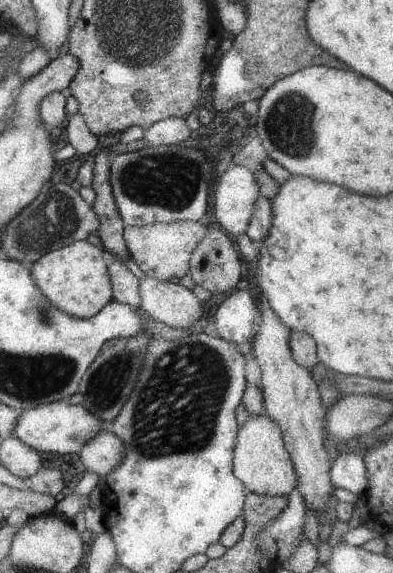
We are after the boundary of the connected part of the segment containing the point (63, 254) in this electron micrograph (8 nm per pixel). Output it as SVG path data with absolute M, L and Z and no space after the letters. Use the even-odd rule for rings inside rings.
M74 241L72 244L39 256L29 271L30 278L39 293L58 312L72 318L87 319L112 301L106 270L112 260L113 256L107 251L103 252L86 241Z

